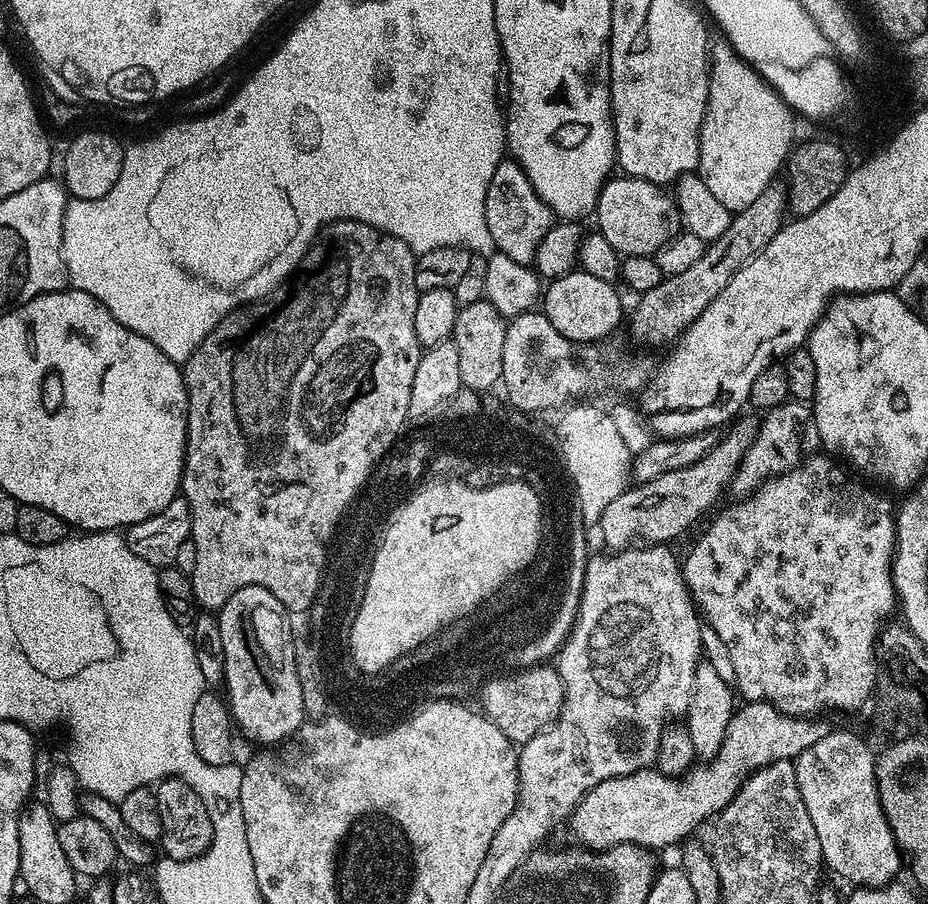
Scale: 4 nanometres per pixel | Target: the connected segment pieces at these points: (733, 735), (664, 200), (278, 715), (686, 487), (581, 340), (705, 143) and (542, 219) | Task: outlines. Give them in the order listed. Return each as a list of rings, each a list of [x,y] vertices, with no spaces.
[[[754,700],[737,707],[732,713],[732,721],[726,730],[726,738],[713,760],[700,762],[679,780],[664,775],[659,770],[636,772],[632,776],[619,776],[604,780],[597,788],[592,788],[572,809],[570,823],[572,836],[577,845],[585,850],[602,852],[616,844],[637,844],[640,848],[657,850],[679,845],[685,838],[691,837],[696,824],[703,820],[711,821],[734,798],[734,794],[748,780],[752,773],[779,760],[795,761],[802,750],[810,750],[830,730],[830,724],[824,718],[805,718],[779,712],[773,704]]]
[[[627,174],[609,179],[600,191],[594,213],[595,227],[621,257],[655,257],[657,252],[681,234],[682,223],[676,201],[664,192],[667,191],[659,184],[651,184],[648,180]]]
[[[246,586],[219,609],[224,655],[223,691],[233,721],[255,743],[272,746],[286,740],[305,721],[302,686],[290,643],[290,616],[270,590]]]
[[[739,417],[719,439],[706,457],[693,465],[680,468],[626,489],[600,512],[600,530],[605,544],[611,551],[623,551],[637,542],[668,544],[698,521],[718,500],[723,490],[732,483],[734,474],[755,440],[759,421]]]
[[[573,270],[551,281],[542,292],[544,317],[562,334],[562,338],[576,345],[595,345],[596,340],[608,336],[620,324],[620,296],[615,283],[594,278],[594,274]]]
[[[720,38],[710,48],[710,67],[708,69],[708,109],[700,131],[700,167],[699,176],[711,194],[722,202],[722,206],[733,214],[746,210],[768,184],[777,179],[776,171],[785,167],[793,151],[792,139],[796,136],[794,112],[788,107],[779,93],[743,60],[728,41]]]
[[[511,158],[501,160],[486,190],[486,226],[490,226],[490,238],[494,238],[496,243],[495,251],[506,254],[514,262],[531,265],[536,258],[538,242],[546,238],[553,223],[554,213],[542,198],[538,198],[522,166]]]

